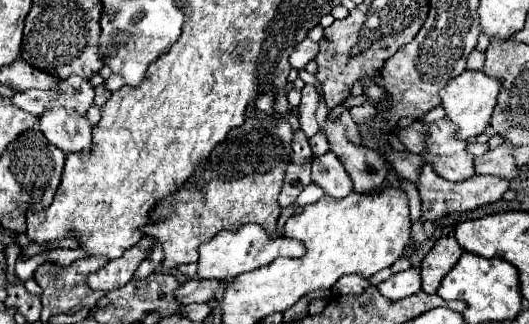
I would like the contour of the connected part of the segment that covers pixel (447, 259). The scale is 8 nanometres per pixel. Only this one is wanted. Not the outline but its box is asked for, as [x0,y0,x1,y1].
[421,226,463,294]

